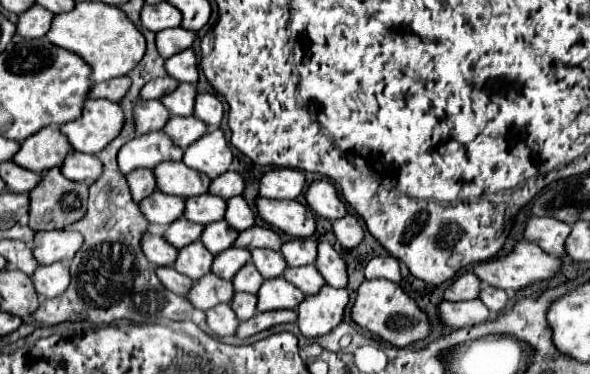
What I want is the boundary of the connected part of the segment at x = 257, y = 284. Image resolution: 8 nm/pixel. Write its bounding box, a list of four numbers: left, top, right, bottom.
[233,262,261,294]

